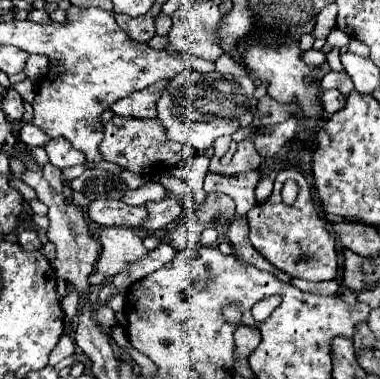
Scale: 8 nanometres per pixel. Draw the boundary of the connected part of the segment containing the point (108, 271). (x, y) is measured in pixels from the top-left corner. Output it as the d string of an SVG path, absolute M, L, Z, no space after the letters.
M126 226L104 228L100 234L102 252L96 264L96 272L92 274L92 284L98 286L106 278L112 278L120 270L128 268L130 262L146 256L146 248L142 246L142 238Z

